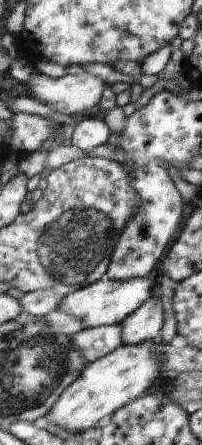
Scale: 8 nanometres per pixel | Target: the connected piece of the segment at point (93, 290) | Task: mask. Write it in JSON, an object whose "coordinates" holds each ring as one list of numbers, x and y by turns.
{"coordinates":[[155,277,132,279,131,281,99,280,85,288,67,294,61,299,61,305,57,311,69,313,69,315,75,315,77,319,81,319,85,325,83,329,117,325,131,316,140,305,143,305,153,295,157,295,158,292,159,288]]}

